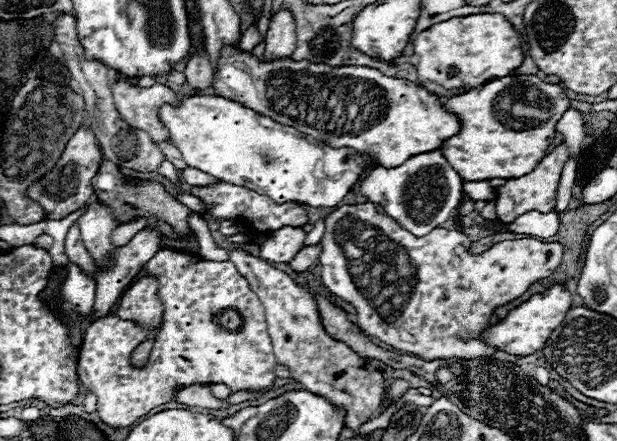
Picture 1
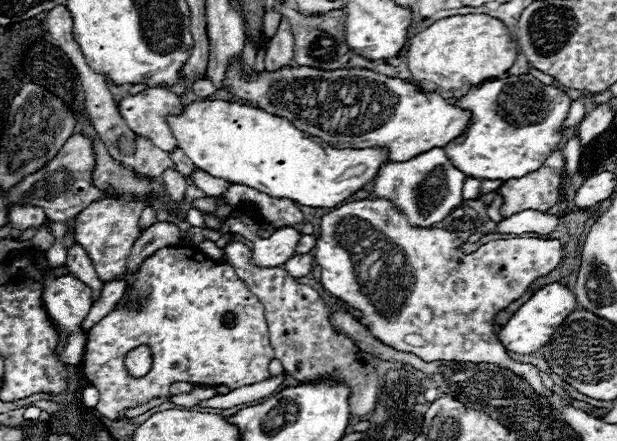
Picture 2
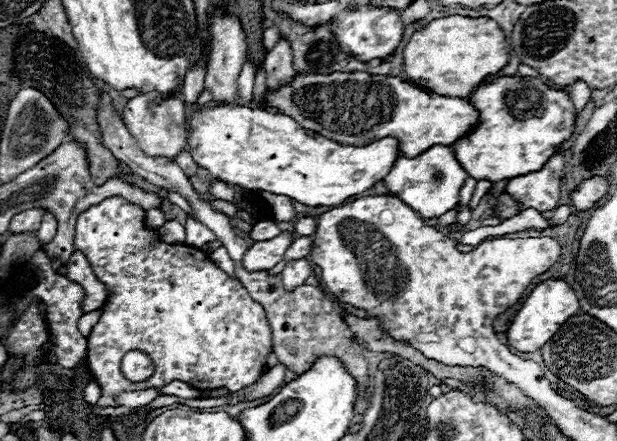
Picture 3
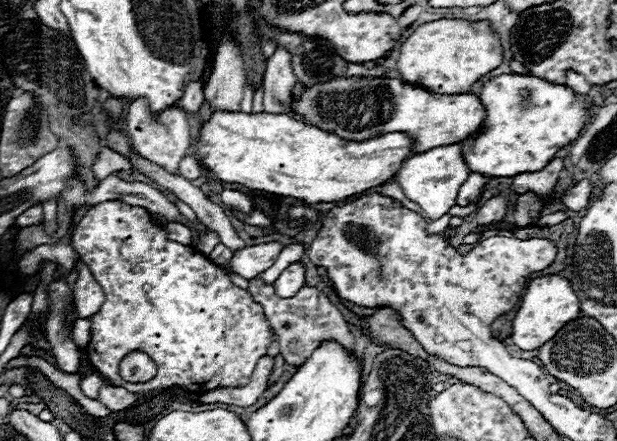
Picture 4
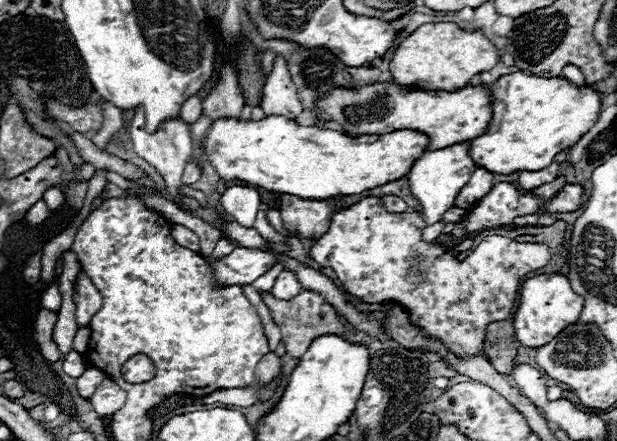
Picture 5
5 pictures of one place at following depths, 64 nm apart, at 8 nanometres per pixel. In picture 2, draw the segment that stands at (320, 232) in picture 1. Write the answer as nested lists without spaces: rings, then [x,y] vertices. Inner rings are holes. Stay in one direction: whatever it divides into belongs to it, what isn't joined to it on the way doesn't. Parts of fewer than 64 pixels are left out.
[[[308,234],[308,236],[302,236],[298,246],[296,246],[296,254],[304,254],[304,252],[310,252],[314,246],[316,246],[316,240],[318,240],[318,234]]]

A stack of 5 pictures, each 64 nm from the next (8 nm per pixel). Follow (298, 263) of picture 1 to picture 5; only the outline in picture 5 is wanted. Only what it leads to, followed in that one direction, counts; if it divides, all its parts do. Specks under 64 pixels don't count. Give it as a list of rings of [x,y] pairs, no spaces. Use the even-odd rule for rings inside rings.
[[[282,270],[282,274],[276,278],[276,284],[272,286],[272,294],[278,300],[290,300],[300,292],[302,292],[302,286],[296,278],[296,272],[292,270]]]

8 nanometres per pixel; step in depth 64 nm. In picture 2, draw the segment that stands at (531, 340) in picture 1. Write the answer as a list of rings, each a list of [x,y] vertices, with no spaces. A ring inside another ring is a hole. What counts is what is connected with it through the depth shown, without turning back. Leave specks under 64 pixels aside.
[[[560,282],[548,284],[548,286],[540,288],[526,304],[522,304],[514,312],[514,316],[508,320],[508,324],[504,324],[496,332],[496,338],[508,352],[516,352],[516,354],[538,352],[550,340],[550,336],[556,332],[556,328],[564,322],[564,318],[570,312],[574,312],[576,308],[578,308],[576,296],[564,284],[560,284]]]

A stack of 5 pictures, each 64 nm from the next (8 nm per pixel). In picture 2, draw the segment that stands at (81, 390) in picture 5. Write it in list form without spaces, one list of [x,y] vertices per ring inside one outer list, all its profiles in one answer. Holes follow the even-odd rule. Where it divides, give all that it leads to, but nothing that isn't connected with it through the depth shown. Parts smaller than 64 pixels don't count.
[[[86,386],[82,390],[82,402],[86,408],[94,408],[98,404],[98,390],[94,386]]]

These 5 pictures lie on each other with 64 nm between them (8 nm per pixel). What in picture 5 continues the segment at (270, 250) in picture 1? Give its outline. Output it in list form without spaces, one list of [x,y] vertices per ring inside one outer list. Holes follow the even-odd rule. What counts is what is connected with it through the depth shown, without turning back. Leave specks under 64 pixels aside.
[[[236,246],[230,256],[218,262],[210,256],[204,258],[214,268],[216,280],[220,284],[250,284],[274,266],[274,254],[270,254],[268,250],[254,250],[242,246]]]

